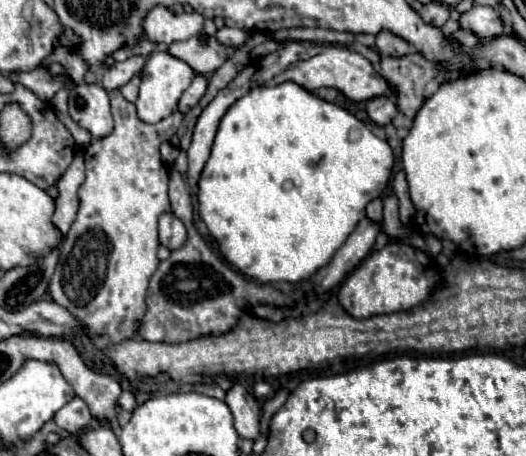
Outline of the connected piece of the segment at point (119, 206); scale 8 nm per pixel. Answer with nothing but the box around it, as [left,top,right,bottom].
[49,91,183,345]

